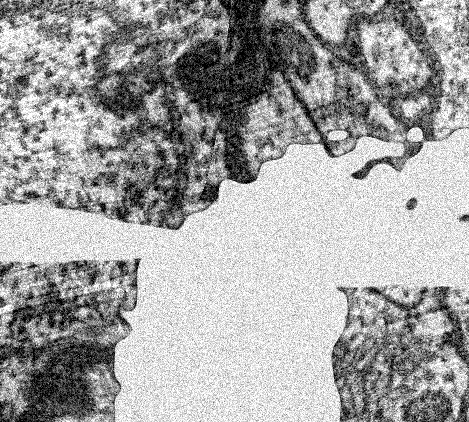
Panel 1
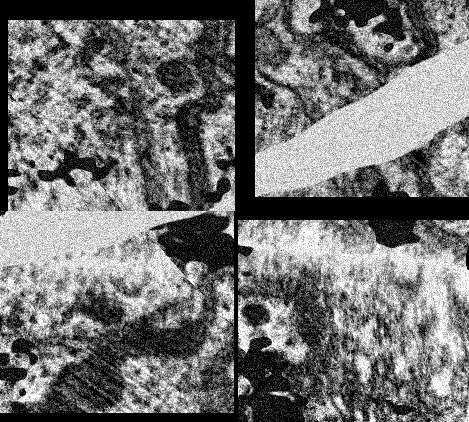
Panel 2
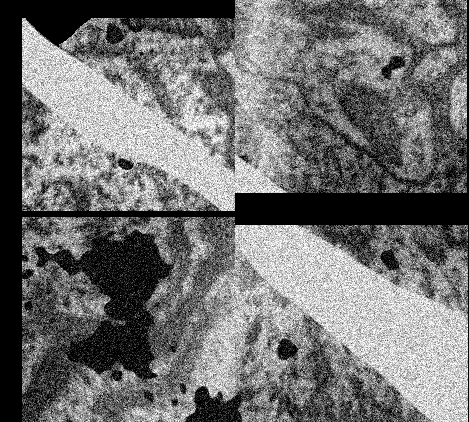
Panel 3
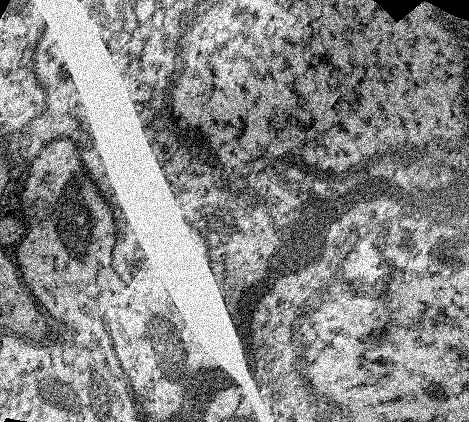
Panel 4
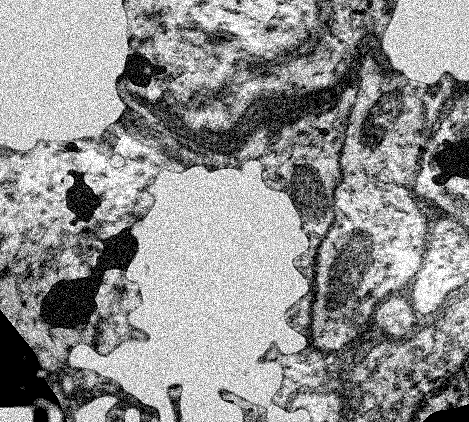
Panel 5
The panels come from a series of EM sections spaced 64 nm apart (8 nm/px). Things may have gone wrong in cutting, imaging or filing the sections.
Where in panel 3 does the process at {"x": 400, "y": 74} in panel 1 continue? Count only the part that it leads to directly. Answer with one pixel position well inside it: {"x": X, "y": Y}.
{"x": 414, "y": 2}

